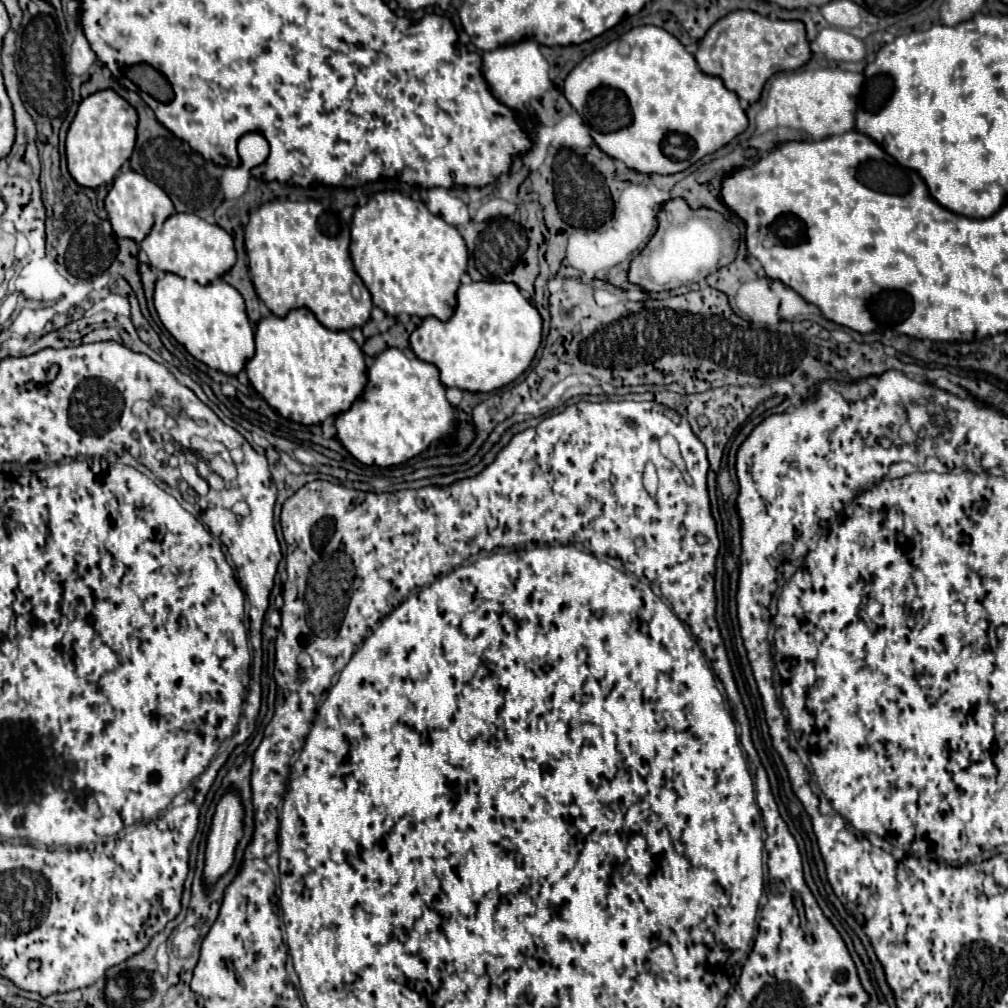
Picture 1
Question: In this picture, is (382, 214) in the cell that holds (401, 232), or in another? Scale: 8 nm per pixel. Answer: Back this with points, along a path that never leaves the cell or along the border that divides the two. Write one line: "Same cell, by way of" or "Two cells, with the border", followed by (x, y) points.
Same cell, by way of (395, 220)

